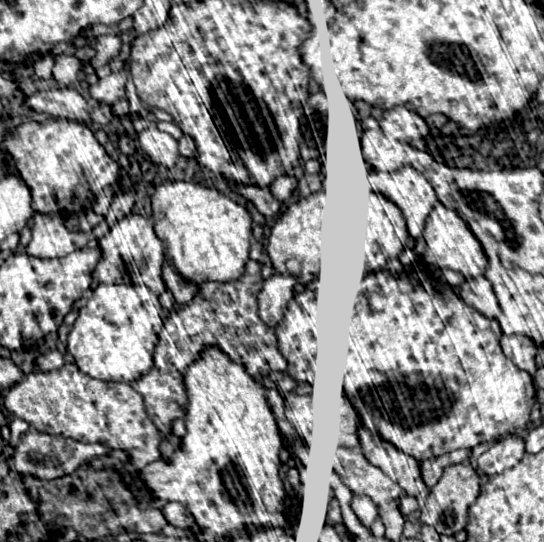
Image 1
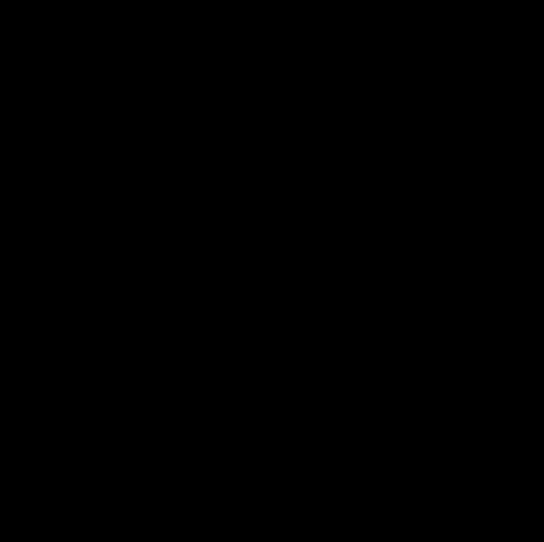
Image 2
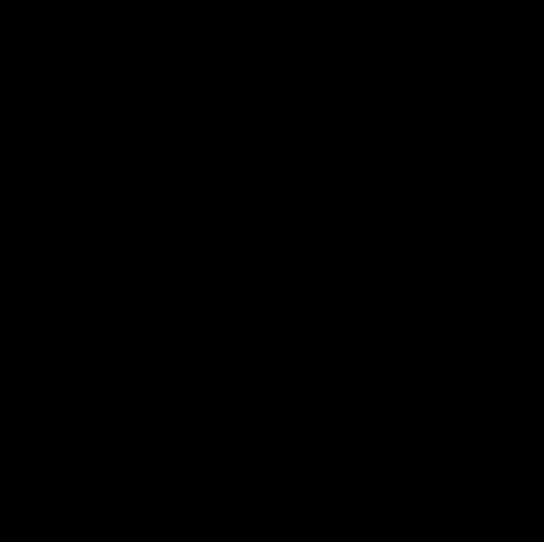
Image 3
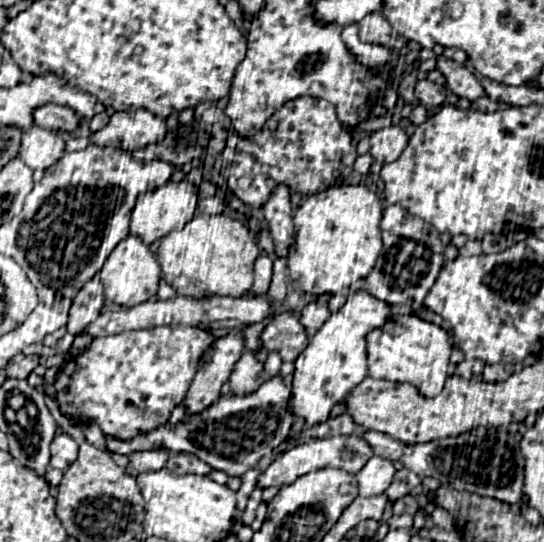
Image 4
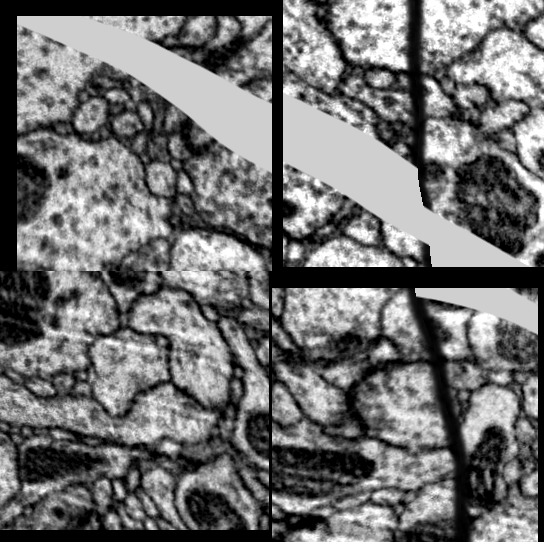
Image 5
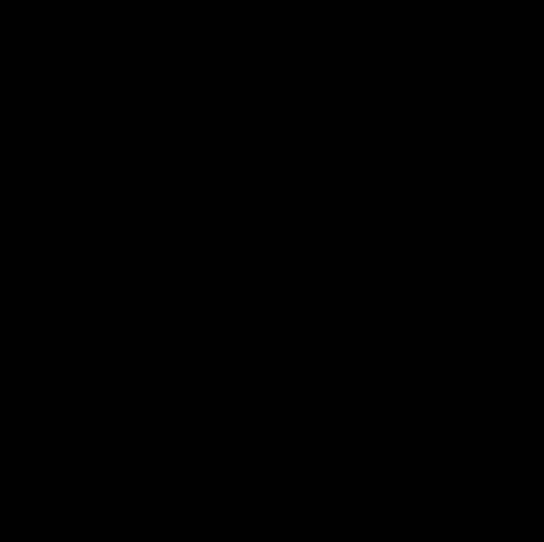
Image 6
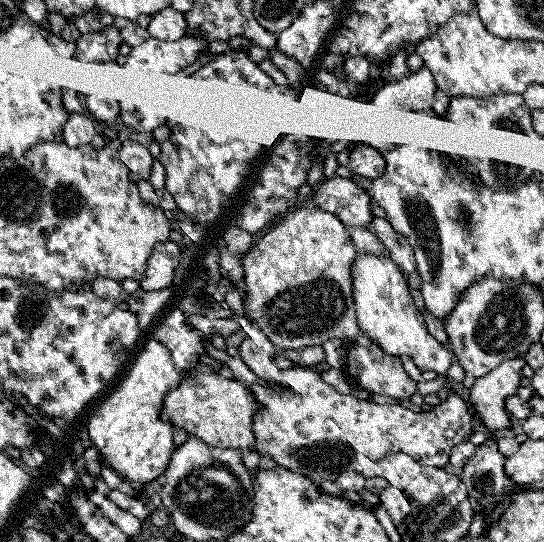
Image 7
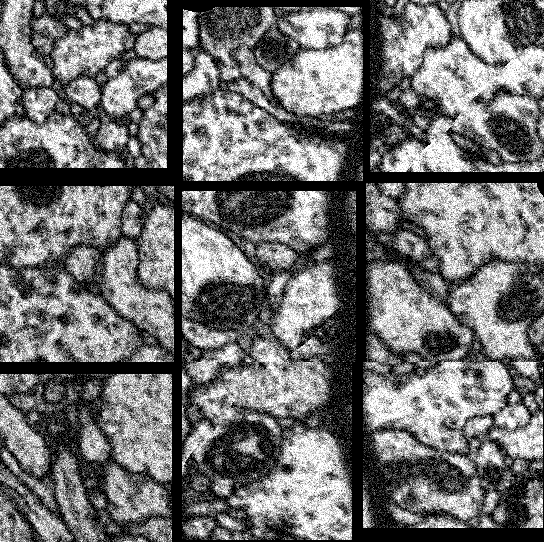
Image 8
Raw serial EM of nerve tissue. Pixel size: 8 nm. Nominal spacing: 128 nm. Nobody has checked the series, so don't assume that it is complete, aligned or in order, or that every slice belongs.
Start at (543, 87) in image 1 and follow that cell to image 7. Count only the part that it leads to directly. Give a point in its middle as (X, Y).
(417, 92)

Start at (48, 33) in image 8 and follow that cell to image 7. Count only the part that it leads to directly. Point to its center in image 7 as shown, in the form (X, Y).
(87, 24)

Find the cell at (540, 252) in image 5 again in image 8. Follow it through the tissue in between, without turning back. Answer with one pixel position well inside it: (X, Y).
(503, 298)

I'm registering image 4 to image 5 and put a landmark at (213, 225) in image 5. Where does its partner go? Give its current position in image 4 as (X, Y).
(342, 184)

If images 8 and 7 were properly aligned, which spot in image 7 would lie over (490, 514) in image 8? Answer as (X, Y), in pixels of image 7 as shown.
(480, 539)

